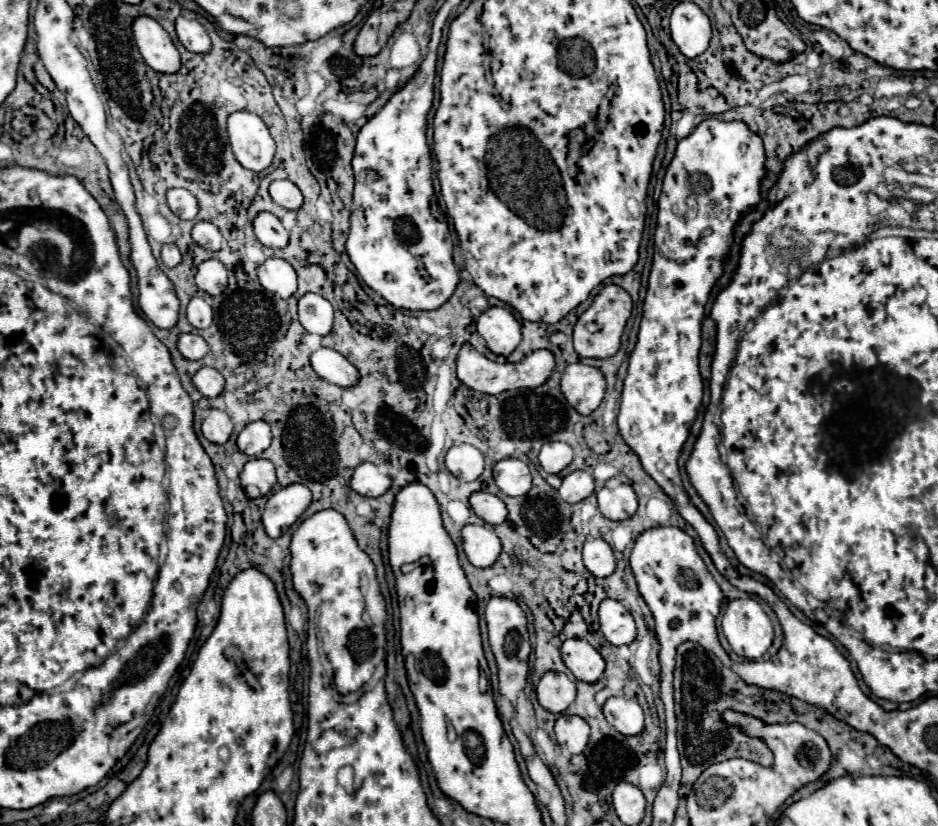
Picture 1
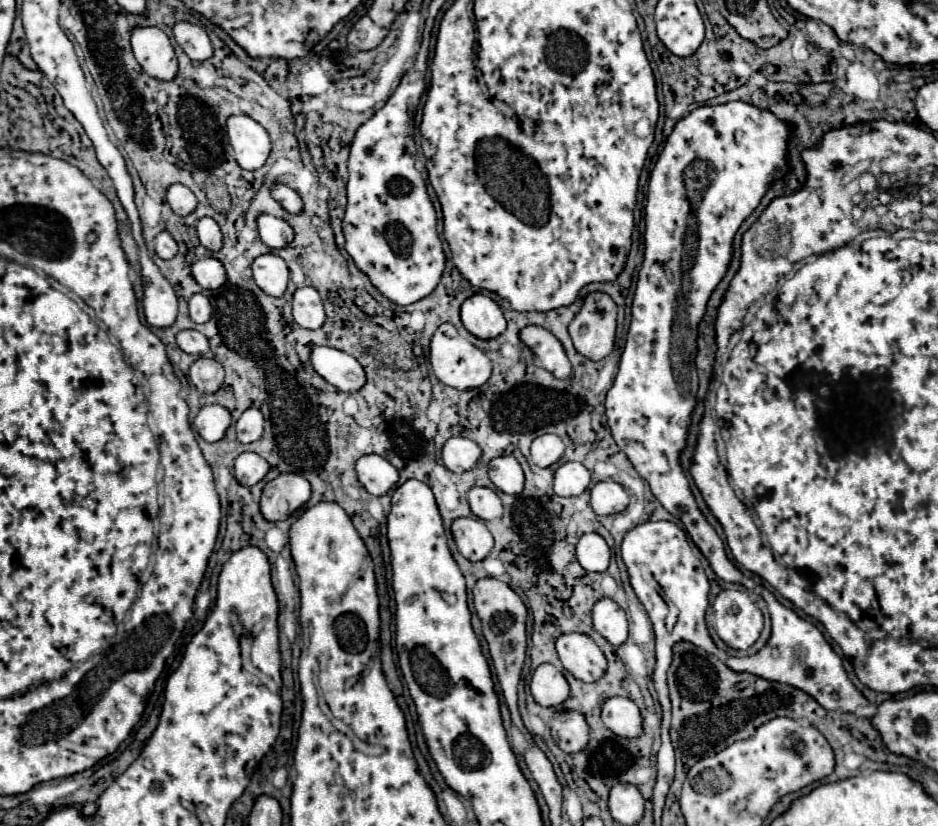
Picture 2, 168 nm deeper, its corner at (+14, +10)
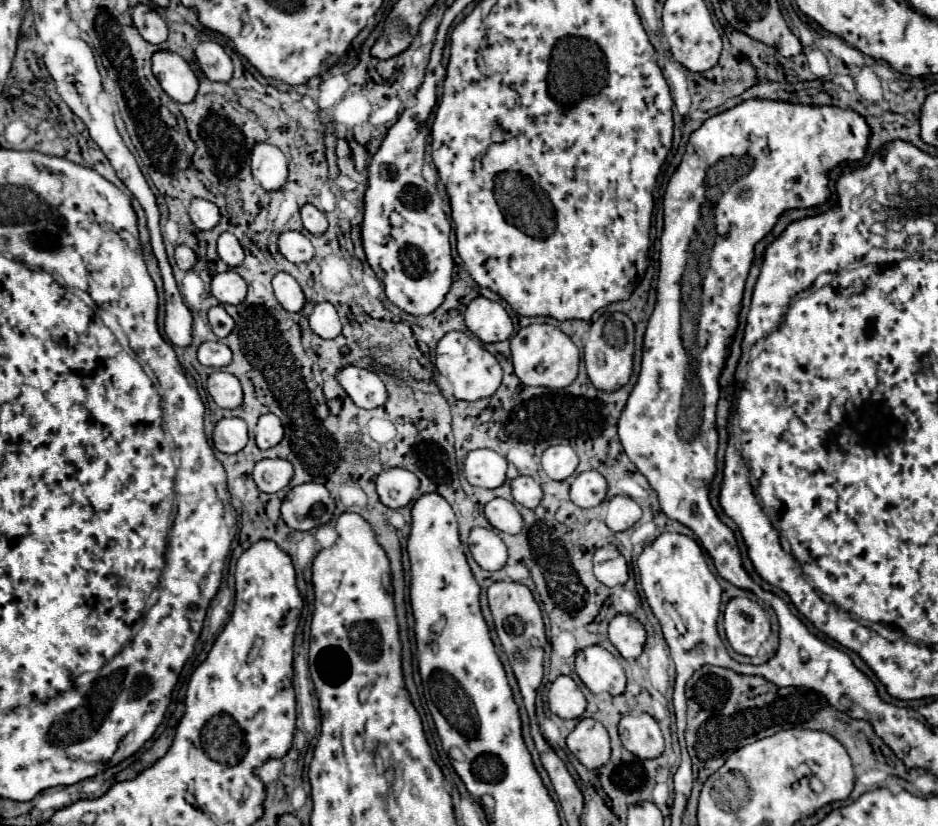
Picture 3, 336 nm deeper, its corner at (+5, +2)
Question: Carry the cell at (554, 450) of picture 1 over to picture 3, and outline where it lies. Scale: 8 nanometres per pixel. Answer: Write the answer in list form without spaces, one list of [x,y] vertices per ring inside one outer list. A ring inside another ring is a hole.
[[[549,446],[545,452],[543,452],[543,458],[541,458],[541,466],[543,466],[543,472],[553,478],[553,480],[565,480],[569,478],[575,468],[577,468],[577,454],[571,446]]]

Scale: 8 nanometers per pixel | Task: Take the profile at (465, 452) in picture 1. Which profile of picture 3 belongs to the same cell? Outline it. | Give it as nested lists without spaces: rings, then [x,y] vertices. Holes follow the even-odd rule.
[[[471,450],[465,456],[463,472],[469,484],[481,488],[497,488],[505,480],[507,460],[493,450]]]

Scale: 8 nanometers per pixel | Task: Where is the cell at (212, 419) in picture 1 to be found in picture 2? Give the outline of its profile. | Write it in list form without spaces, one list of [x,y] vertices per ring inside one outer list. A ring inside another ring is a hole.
[[[212,404],[212,406],[204,406],[198,412],[198,416],[194,420],[194,426],[196,426],[196,432],[206,442],[218,442],[218,440],[224,438],[230,422],[232,422],[230,412],[224,406]]]

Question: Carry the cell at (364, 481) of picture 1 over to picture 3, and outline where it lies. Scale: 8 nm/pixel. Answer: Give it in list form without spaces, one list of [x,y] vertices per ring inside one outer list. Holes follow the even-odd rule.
[[[389,468],[377,474],[377,494],[381,504],[387,508],[401,508],[407,506],[419,488],[419,478],[403,468]]]

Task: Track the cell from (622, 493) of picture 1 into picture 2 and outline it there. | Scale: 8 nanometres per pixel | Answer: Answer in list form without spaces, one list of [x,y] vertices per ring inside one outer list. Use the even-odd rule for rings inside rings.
[[[612,480],[598,482],[596,486],[592,486],[590,492],[592,492],[592,500],[590,502],[592,502],[592,508],[594,508],[594,512],[598,516],[618,514],[618,512],[626,510],[626,506],[630,502],[628,492],[620,484],[616,484]]]

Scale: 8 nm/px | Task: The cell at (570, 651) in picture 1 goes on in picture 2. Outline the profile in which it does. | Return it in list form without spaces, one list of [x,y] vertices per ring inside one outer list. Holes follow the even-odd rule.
[[[562,634],[556,640],[562,666],[582,682],[596,682],[606,672],[606,656],[586,634]]]

